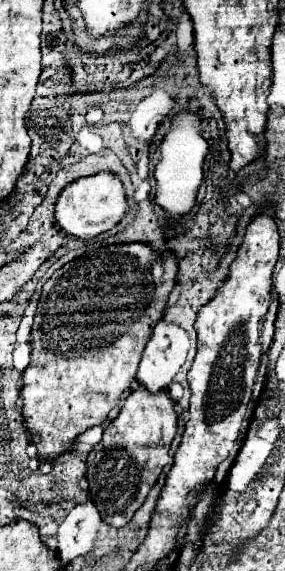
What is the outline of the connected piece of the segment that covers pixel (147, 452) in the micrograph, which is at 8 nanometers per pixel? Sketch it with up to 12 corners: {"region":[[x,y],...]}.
{"region":[[132,391],[88,455],[90,497],[124,527],[170,461],[166,391]]}

